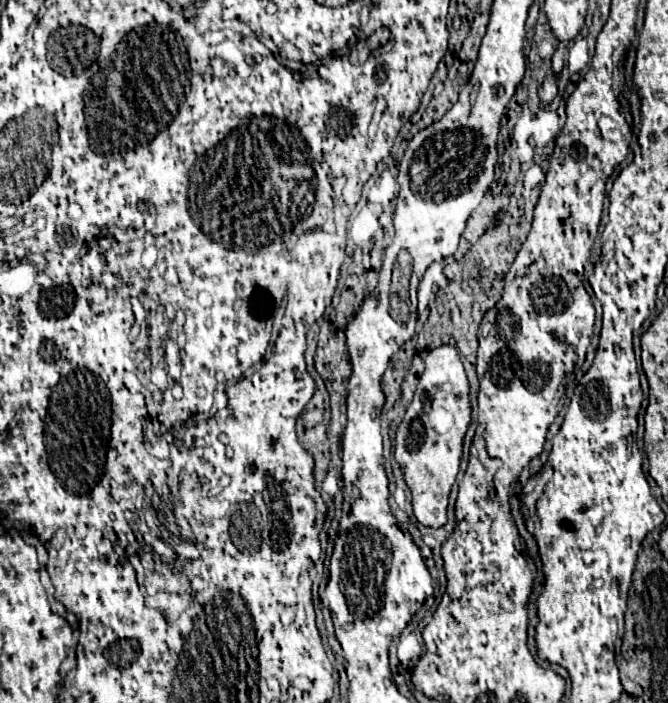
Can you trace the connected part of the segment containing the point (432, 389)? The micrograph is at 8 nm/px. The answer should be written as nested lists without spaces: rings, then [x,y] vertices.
[[[440,346],[426,358],[426,370],[420,376],[412,404],[396,430],[396,462],[404,472],[404,480],[412,494],[414,516],[428,528],[442,528],[447,522],[449,494],[459,472],[462,458],[462,444],[470,424],[470,384],[462,366],[462,358],[454,346]]]

